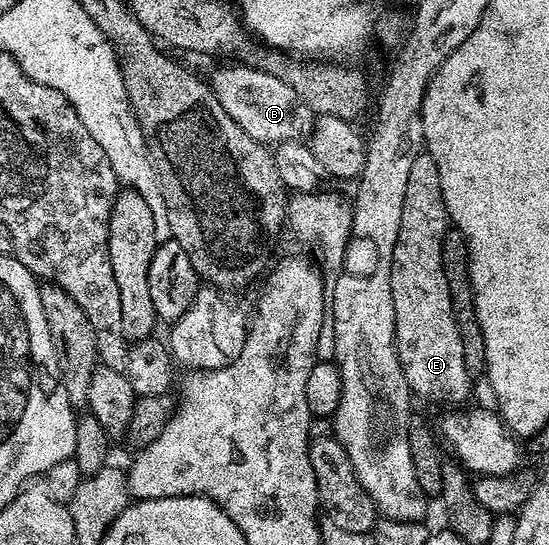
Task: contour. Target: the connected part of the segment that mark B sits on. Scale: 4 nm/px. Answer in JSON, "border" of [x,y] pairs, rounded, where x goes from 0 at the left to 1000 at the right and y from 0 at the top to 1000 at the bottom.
{"border":[[[413,119],[381,141],[381,154],[417,218],[475,266],[506,270],[517,262],[545,262],[565,253],[570,242],[566,198],[506,132],[485,134],[457,119]]]}

